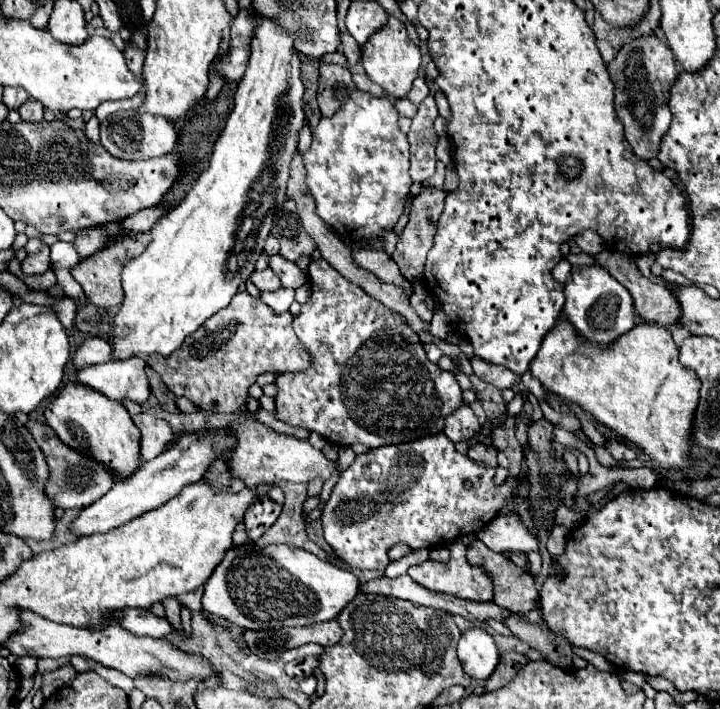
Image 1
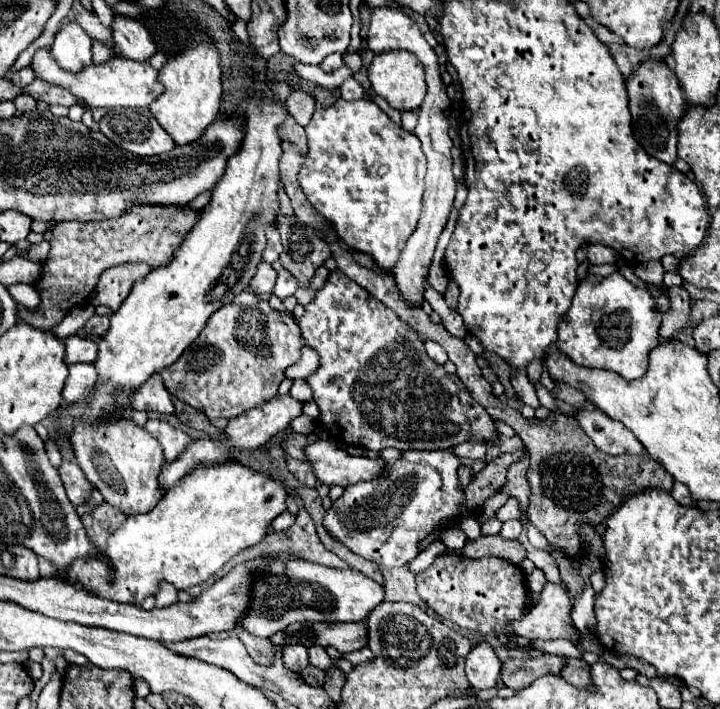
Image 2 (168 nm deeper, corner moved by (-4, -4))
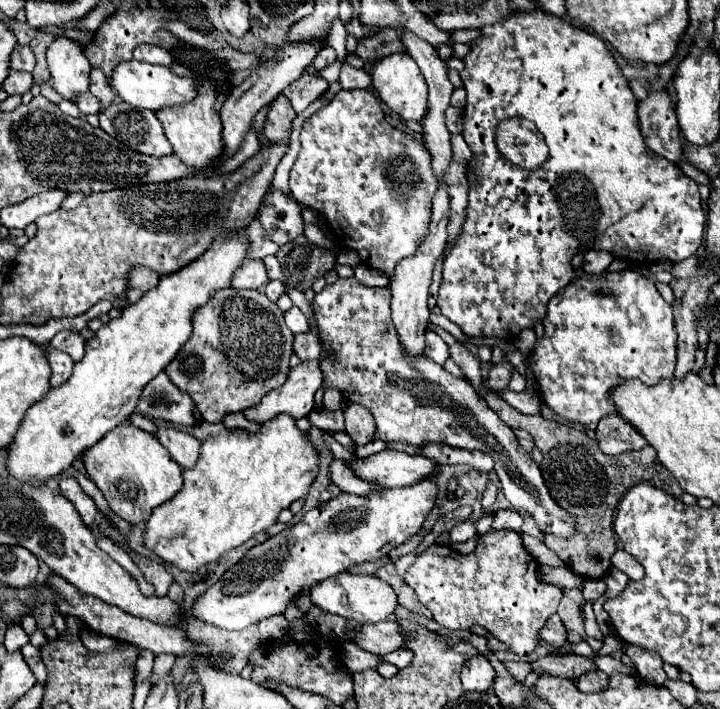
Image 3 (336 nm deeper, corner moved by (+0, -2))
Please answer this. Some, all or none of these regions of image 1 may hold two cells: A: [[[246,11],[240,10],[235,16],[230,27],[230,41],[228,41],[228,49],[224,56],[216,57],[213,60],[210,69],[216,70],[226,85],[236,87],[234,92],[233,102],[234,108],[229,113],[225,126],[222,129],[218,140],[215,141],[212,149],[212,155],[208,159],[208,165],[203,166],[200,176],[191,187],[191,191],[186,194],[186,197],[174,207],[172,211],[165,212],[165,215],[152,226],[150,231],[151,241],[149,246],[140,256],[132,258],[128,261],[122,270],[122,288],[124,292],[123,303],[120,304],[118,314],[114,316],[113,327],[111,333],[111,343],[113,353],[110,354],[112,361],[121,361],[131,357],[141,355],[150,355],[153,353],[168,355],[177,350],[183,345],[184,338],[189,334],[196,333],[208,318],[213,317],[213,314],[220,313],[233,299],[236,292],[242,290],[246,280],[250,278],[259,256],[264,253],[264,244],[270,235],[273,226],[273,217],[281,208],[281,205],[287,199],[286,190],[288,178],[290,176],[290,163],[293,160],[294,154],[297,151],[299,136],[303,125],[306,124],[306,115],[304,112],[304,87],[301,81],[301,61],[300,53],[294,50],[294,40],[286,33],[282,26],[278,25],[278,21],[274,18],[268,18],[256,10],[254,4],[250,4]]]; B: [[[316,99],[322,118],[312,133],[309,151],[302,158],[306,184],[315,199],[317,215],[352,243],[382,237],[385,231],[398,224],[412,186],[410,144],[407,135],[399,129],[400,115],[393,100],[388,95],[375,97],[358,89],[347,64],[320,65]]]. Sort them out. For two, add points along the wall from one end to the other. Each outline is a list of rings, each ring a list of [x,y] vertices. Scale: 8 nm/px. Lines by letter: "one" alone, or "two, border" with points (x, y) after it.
A: two, border (247, 10), (247, 14), (253, 24), (249, 37), (249, 56), (244, 74), (235, 86)
B: two, border (358, 89), (330, 117), (322, 117)

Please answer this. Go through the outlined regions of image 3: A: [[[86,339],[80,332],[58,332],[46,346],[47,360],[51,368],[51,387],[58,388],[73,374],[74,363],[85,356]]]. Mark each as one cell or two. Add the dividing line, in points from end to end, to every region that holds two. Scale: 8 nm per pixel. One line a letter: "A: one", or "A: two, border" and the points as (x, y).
A: two, border (49, 345), (57, 350), (64, 351), (73, 363)

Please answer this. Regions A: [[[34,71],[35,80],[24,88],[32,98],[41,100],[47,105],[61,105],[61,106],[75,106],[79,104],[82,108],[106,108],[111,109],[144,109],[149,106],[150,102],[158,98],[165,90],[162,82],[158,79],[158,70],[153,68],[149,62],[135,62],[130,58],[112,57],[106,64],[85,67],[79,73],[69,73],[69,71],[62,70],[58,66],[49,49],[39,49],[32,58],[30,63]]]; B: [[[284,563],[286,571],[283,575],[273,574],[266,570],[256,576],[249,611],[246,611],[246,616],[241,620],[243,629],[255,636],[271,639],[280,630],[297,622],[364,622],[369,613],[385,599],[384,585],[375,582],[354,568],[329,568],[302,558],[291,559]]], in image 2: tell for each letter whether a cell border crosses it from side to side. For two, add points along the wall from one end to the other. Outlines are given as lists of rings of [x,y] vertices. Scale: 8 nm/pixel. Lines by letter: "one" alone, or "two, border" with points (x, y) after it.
A: two, border (35, 77), (51, 84), (62, 86), (87, 107)
B: one

